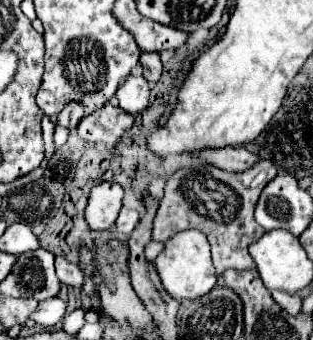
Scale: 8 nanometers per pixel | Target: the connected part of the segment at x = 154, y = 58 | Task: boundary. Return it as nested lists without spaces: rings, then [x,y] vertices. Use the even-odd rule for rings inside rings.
[[[141,53],[139,63],[141,63],[141,67],[143,67],[143,77],[145,77],[151,85],[157,83],[159,77],[161,77],[161,69],[163,69],[159,55],[157,55],[157,53]]]

